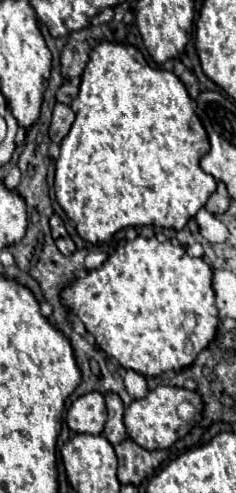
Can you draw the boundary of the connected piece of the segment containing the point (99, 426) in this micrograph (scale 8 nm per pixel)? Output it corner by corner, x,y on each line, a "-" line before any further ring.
99,392
79,396
67,412
67,426
75,434
101,434
105,420
107,408
103,394

